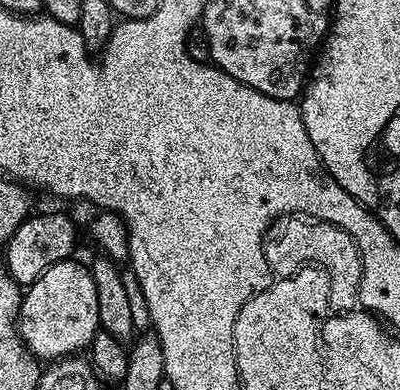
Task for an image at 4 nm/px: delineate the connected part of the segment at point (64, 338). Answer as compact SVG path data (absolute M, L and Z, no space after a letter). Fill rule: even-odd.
M70 259L47 267L47 271L24 290L19 328L25 346L45 363L88 350L101 329L99 295L95 295L95 279L90 266Z

